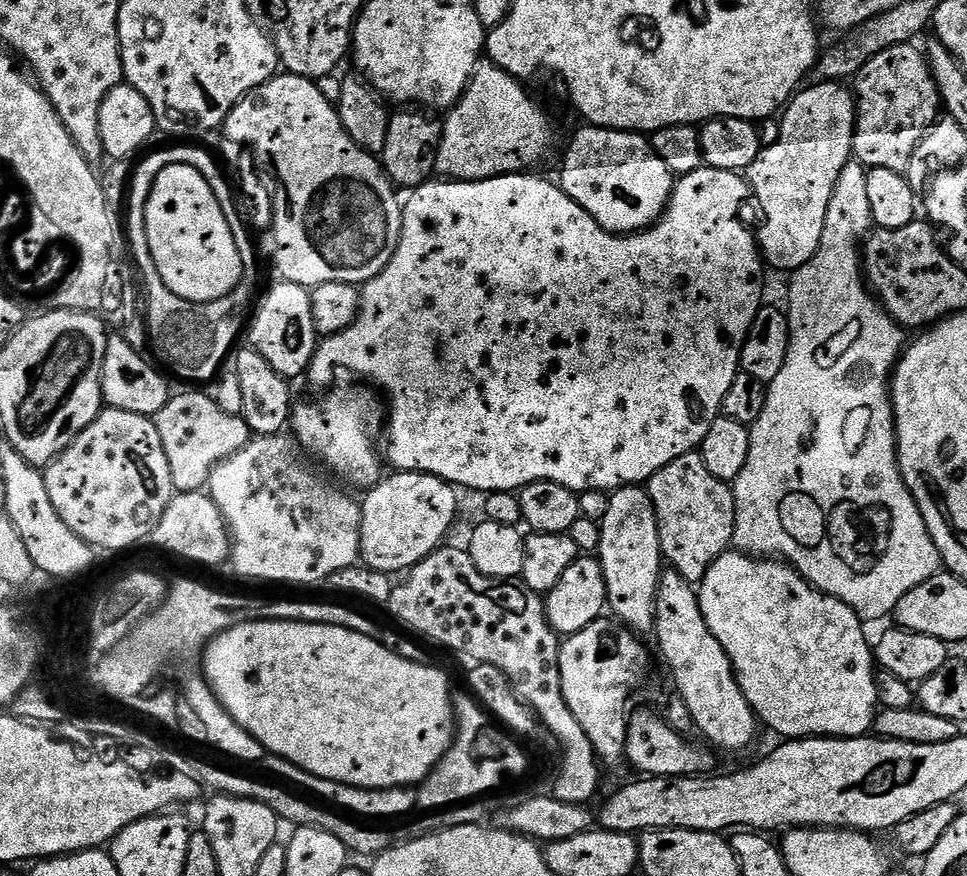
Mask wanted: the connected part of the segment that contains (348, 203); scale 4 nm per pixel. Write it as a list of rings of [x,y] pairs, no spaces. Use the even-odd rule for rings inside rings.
[[[277,74],[273,76],[261,88],[255,88],[250,95],[239,100],[232,107],[230,114],[224,119],[222,125],[223,132],[225,138],[232,143],[232,146],[238,146],[242,142],[256,144],[256,148],[260,148],[260,152],[268,152],[268,156],[272,156],[272,161],[276,164],[276,168],[280,168],[284,193],[280,195],[279,213],[276,216],[276,228],[280,235],[280,245],[274,249],[274,255],[276,255],[276,268],[284,275],[281,277],[287,283],[301,284],[309,290],[322,286],[326,282],[346,282],[347,284],[363,286],[378,274],[382,274],[382,270],[386,270],[390,258],[394,258],[394,250],[400,241],[401,201],[399,199],[396,201],[395,194],[397,195],[397,193],[394,191],[394,185],[385,176],[379,159],[369,154],[366,150],[362,150],[350,139],[340,121],[337,105],[331,104],[322,98],[321,91],[318,90],[318,86],[313,81],[306,79],[305,76],[294,76],[291,74]]]

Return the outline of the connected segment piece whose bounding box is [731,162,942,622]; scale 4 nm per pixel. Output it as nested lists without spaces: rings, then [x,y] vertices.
[[[849,162],[844,167],[838,178],[838,186],[834,186],[834,194],[830,198],[830,210],[826,210],[822,242],[810,258],[810,262],[791,273],[792,285],[788,288],[786,305],[790,326],[790,347],[786,354],[786,362],[782,366],[782,374],[778,374],[778,378],[774,378],[771,384],[767,385],[766,410],[762,410],[762,418],[758,418],[758,422],[750,428],[750,454],[746,458],[746,466],[742,466],[742,474],[738,474],[738,478],[731,485],[736,503],[733,545],[753,558],[779,558],[791,564],[800,577],[807,580],[813,588],[838,598],[843,604],[848,604],[864,622],[880,620],[883,616],[891,617],[902,597],[910,594],[914,586],[925,584],[942,568],[940,551],[936,549],[934,538],[930,538],[926,530],[926,522],[918,510],[916,499],[910,494],[902,478],[900,463],[896,457],[896,416],[892,413],[890,377],[906,347],[906,332],[884,311],[875,295],[866,287],[861,248],[874,228],[870,214],[870,193],[866,190],[867,177],[868,172],[862,164]]]

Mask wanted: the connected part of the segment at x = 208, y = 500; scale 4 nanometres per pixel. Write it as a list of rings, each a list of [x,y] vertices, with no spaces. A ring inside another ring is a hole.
[[[203,491],[173,495],[170,506],[166,506],[166,514],[162,514],[162,522],[158,522],[151,539],[156,540],[158,547],[165,548],[192,564],[220,564],[223,560],[225,563],[230,556],[228,525],[224,523],[212,497]]]

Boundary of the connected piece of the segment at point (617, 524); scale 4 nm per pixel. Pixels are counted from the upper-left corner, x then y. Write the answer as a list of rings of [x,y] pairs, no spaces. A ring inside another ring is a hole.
[[[647,487],[617,488],[608,497],[606,518],[599,521],[599,526],[598,559],[606,578],[611,615],[623,627],[637,634],[651,633],[656,627],[656,595],[660,585],[662,553],[658,522]]]

